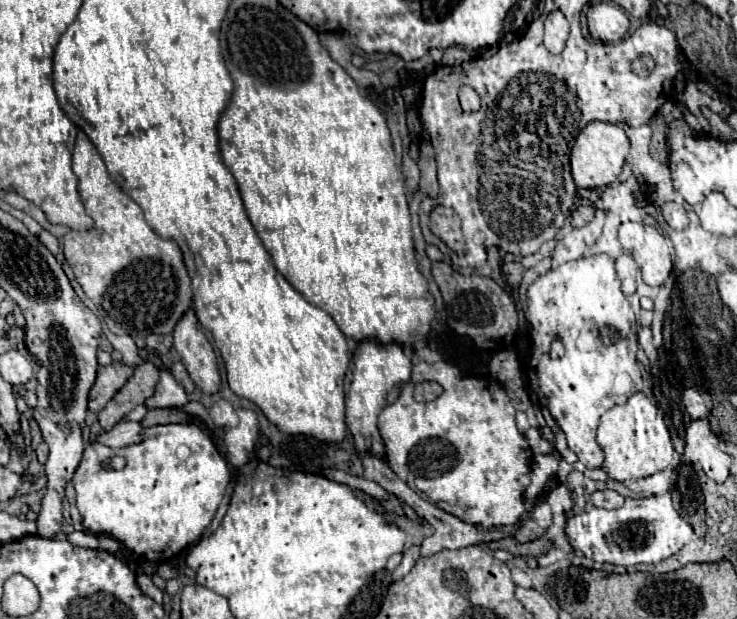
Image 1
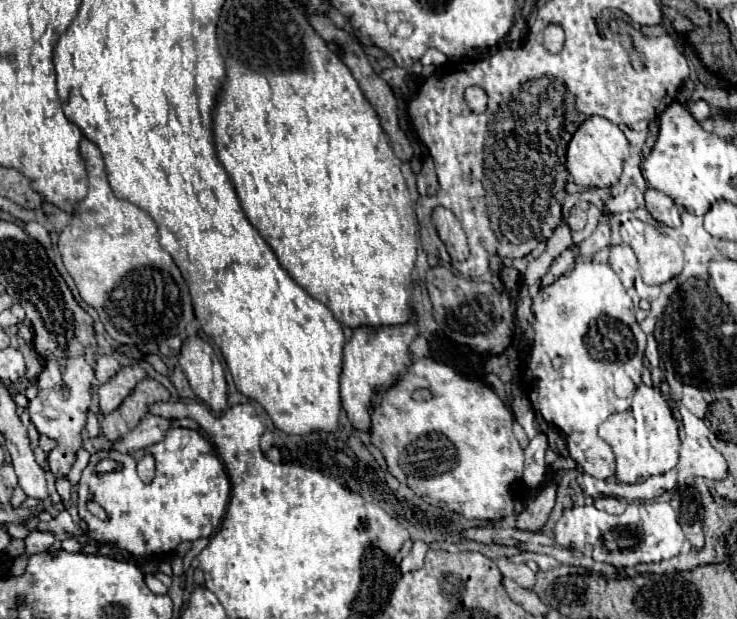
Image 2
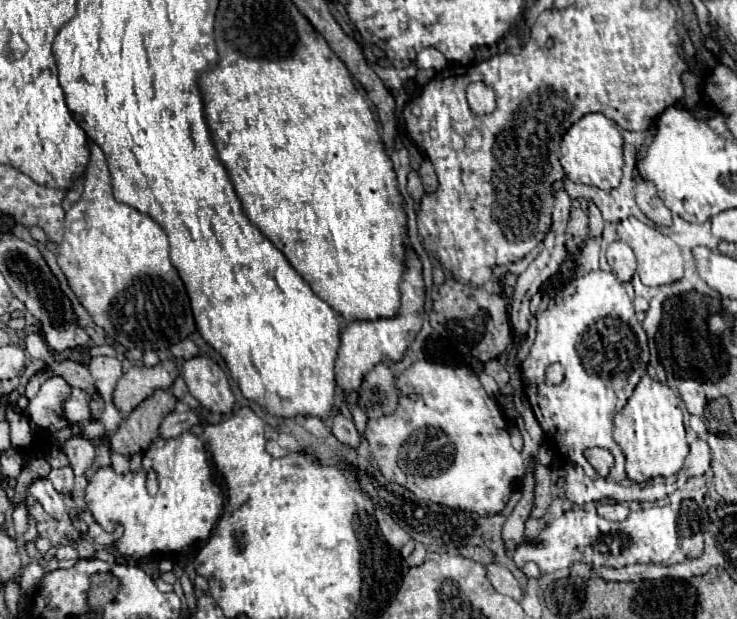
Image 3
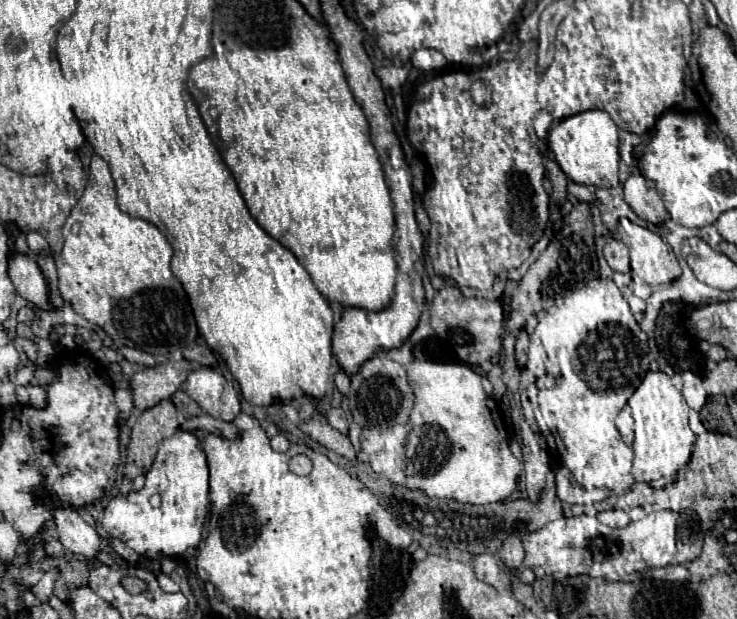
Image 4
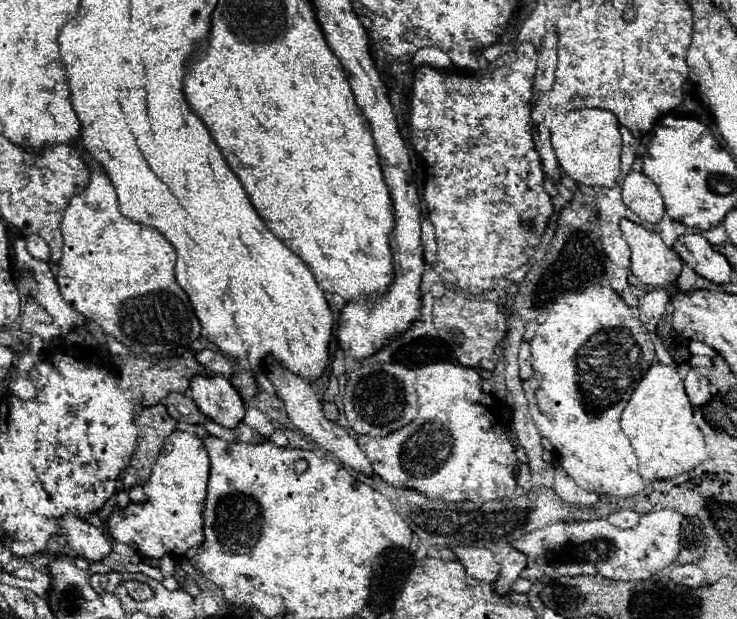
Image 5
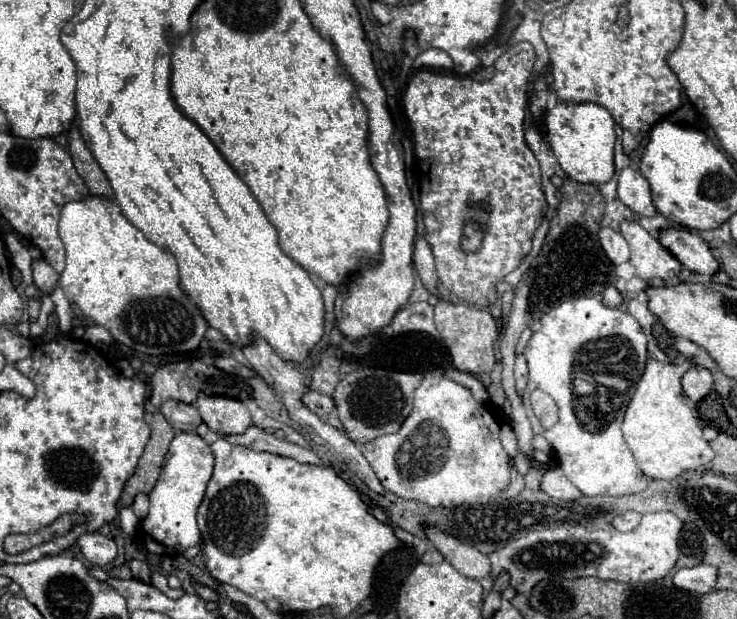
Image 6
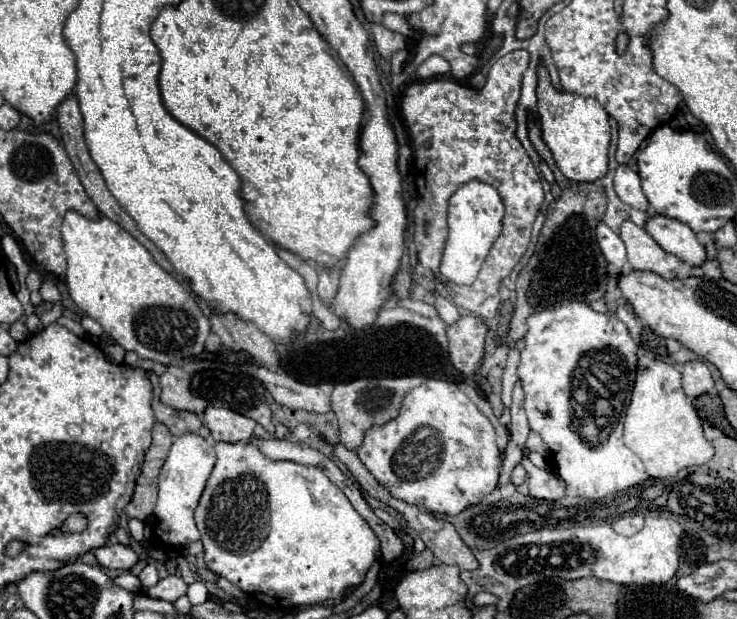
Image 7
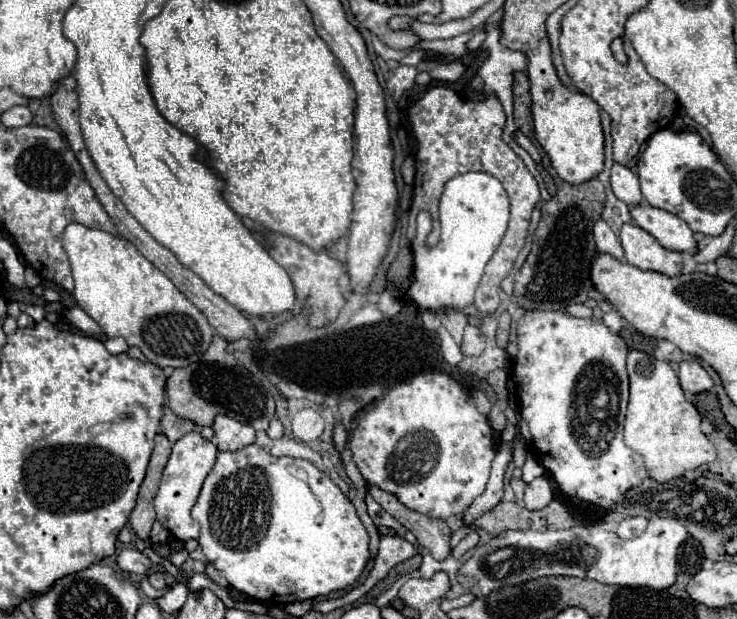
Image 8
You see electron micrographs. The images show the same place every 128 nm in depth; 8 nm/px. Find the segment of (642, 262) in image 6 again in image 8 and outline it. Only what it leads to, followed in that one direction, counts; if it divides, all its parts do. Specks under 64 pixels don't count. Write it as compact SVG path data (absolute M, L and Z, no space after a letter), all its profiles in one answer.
M636 224L620 228L620 242L626 248L626 262L640 270L656 270L666 276L678 276L682 270L682 254L660 246Z

